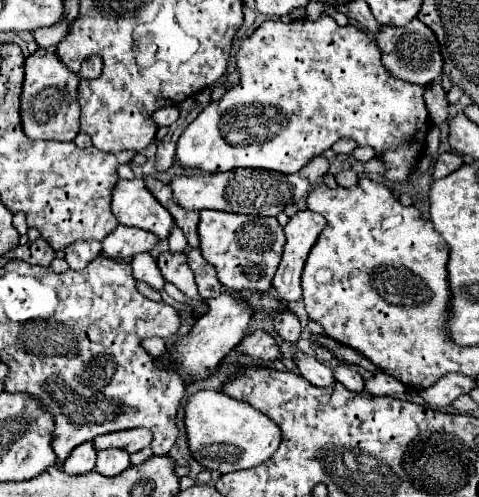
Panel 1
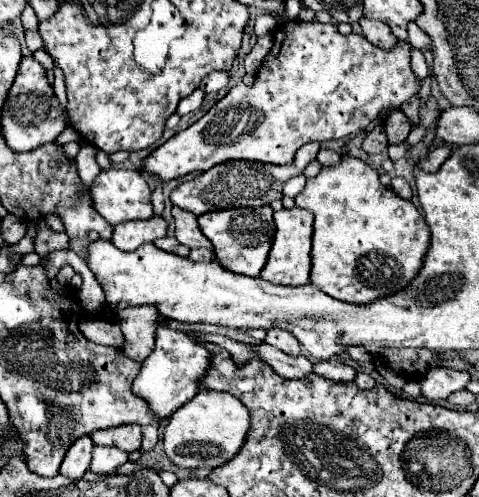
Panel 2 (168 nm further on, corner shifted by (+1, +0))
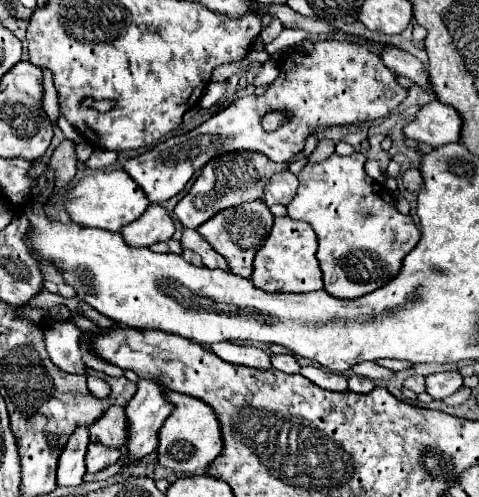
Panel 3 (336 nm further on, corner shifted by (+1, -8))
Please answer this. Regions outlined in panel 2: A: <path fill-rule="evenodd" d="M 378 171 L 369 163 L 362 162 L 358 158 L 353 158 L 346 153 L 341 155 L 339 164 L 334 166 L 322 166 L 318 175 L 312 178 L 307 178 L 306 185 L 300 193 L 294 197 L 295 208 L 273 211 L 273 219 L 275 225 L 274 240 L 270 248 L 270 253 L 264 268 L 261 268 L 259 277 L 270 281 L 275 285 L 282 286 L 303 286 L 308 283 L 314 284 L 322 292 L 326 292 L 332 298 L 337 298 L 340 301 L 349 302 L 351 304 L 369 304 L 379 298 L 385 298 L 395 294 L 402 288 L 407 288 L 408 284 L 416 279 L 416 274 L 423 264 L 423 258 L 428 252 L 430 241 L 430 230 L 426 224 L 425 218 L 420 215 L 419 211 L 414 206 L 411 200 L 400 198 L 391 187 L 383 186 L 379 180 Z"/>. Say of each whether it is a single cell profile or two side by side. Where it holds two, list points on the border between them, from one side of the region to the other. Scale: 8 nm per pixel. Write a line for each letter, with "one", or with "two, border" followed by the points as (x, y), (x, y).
A: two, border (295, 207), (307, 209), (313, 216), (310, 282)

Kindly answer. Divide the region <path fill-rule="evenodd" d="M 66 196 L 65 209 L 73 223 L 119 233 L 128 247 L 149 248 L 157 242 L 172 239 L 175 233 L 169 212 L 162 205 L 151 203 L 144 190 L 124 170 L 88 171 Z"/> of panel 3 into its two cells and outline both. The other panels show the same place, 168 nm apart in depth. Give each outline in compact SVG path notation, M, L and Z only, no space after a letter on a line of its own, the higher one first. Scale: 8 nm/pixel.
M109 168L88 171L84 178L66 194L65 209L73 223L101 231L116 232L139 220L151 202L144 190L124 170Z
M151 203L139 220L123 226L119 230L124 243L132 248L149 248L157 242L170 240L175 233L175 225L166 209Z

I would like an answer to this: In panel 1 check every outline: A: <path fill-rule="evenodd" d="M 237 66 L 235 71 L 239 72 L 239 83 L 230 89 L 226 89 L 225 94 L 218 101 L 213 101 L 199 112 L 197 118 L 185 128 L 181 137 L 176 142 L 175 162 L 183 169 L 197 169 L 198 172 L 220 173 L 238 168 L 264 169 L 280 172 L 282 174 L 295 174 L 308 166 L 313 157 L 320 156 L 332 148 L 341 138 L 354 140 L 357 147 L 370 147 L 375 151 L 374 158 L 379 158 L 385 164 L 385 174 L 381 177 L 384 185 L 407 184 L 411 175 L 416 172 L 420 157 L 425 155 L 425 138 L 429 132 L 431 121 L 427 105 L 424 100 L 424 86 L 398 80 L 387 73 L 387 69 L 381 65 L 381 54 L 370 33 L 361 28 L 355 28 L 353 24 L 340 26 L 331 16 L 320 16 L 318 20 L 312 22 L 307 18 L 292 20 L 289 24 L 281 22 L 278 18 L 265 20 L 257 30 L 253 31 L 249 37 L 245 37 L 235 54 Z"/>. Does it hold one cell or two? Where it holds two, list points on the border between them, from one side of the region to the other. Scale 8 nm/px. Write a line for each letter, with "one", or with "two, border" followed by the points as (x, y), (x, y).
A: one

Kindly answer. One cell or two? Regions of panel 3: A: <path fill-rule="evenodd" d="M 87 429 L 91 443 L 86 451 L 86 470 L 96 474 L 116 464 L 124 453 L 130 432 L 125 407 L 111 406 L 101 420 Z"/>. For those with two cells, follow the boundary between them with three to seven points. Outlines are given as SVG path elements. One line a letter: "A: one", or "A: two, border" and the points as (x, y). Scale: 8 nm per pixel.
A: two, border (91, 442), (99, 442), (107, 447), (123, 450)

